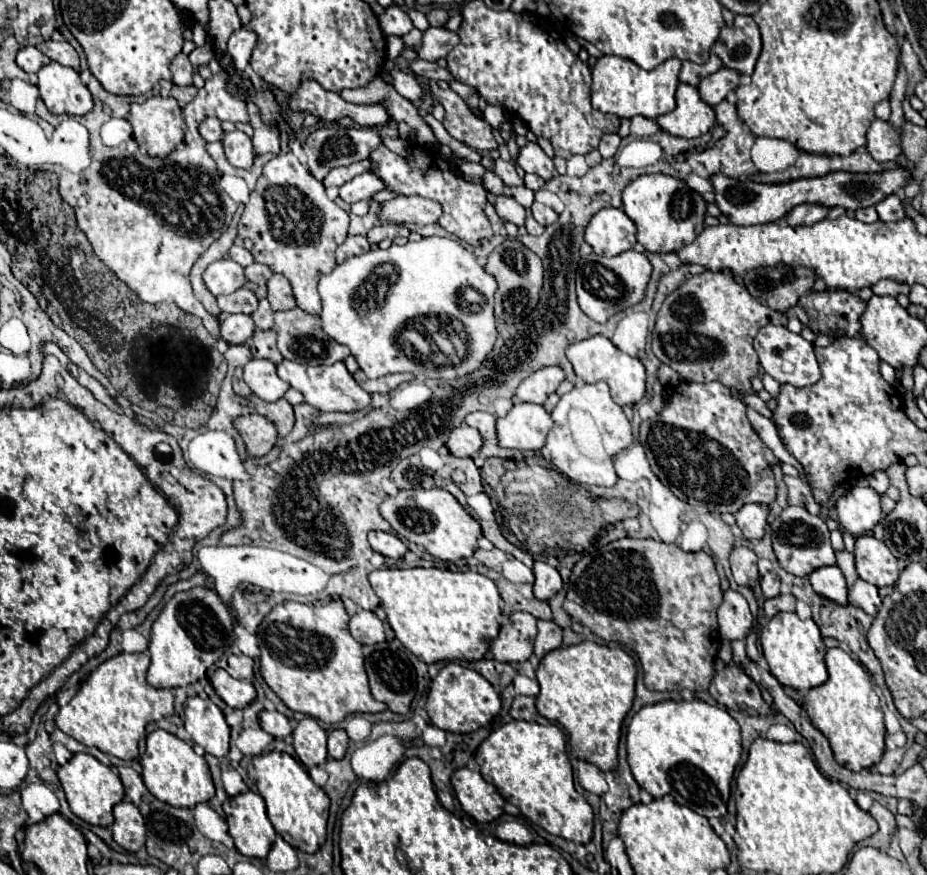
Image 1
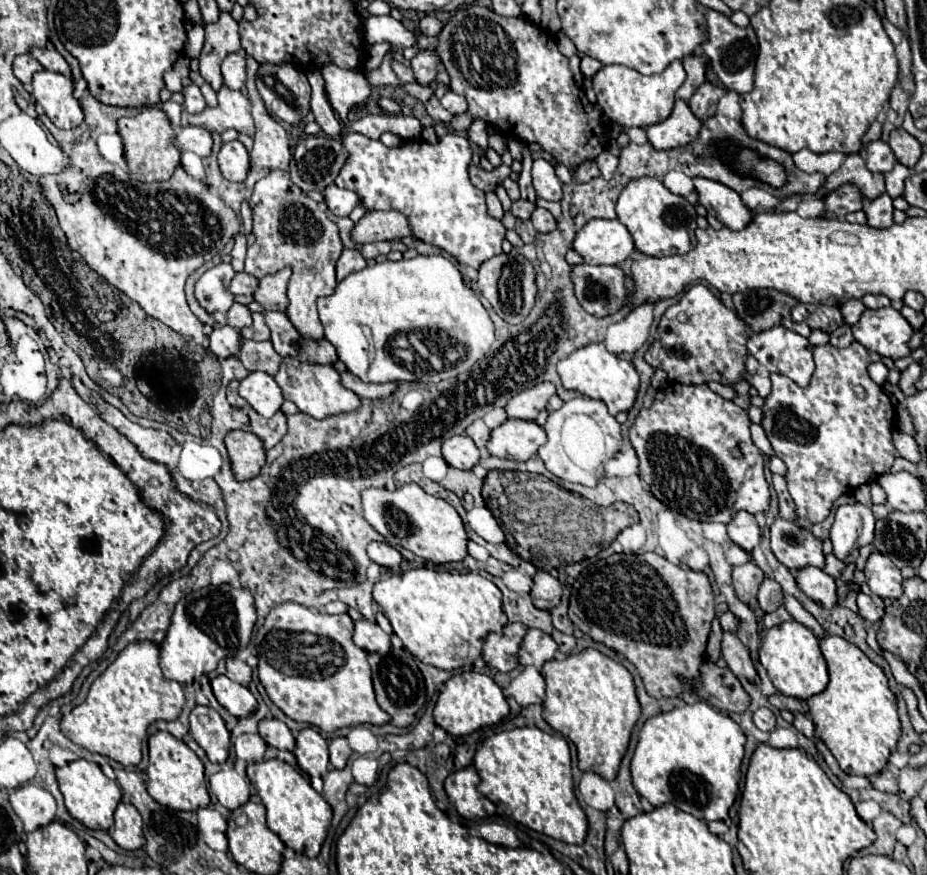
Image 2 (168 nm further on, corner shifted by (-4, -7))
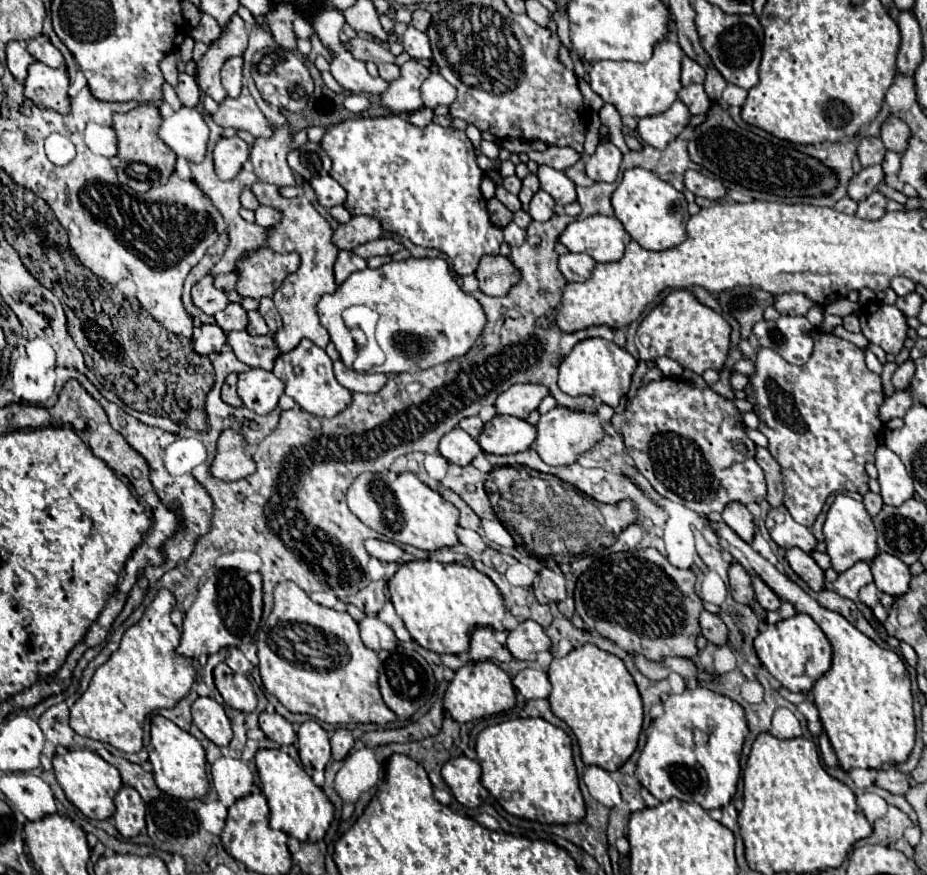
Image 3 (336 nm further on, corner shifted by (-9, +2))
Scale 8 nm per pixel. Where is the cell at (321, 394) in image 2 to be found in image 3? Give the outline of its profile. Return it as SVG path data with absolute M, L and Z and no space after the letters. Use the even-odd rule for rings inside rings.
M308 339L300 341L300 345L296 349L282 353L276 359L272 373L286 383L284 393L290 395L304 411L308 411L316 417L334 417L336 413L340 413L342 409L346 409L352 403L352 391L348 391L346 387L342 387L336 381L332 361L326 355L326 351Z

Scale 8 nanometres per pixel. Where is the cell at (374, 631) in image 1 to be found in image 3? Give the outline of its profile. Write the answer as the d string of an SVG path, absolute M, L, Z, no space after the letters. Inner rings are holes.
M364 617L360 621L360 635L362 643L372 651L382 651L382 649L392 651L398 645L394 631L378 617Z

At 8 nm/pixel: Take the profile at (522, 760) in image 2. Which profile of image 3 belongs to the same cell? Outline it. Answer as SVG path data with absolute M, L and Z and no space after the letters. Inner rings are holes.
M542 717L510 719L486 727L478 735L476 753L482 767L482 785L508 813L550 825L570 825L584 819L586 805L572 761L572 743L560 727Z

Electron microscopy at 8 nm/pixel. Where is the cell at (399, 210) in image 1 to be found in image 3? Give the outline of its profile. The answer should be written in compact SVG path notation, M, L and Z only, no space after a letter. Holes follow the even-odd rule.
M356 215L334 231L334 243L338 245L338 249L354 249L362 243L380 239L382 235L384 235L382 223L376 217Z

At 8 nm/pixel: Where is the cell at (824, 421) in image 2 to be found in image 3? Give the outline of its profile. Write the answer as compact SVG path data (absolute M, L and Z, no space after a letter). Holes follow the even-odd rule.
M816 333L814 353L810 361L802 367L790 365L772 349L758 349L756 357L756 373L750 377L750 399L754 403L756 415L760 417L760 431L768 437L770 447L768 451L780 463L786 497L784 505L790 515L806 525L812 527L816 517L820 515L826 499L838 491L868 491L868 473L866 463L874 463L876 449L882 445L882 431L884 423L878 417L878 409L884 405L886 397L882 391L880 375L872 373L866 367L864 351L858 349L854 343L836 337L834 333Z

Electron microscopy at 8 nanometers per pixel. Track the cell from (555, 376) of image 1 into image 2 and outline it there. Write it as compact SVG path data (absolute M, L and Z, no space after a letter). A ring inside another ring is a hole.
M551 382L537 384L529 390L511 396L505 406L505 412L509 418L515 420L535 420L553 394L555 394L555 386Z

